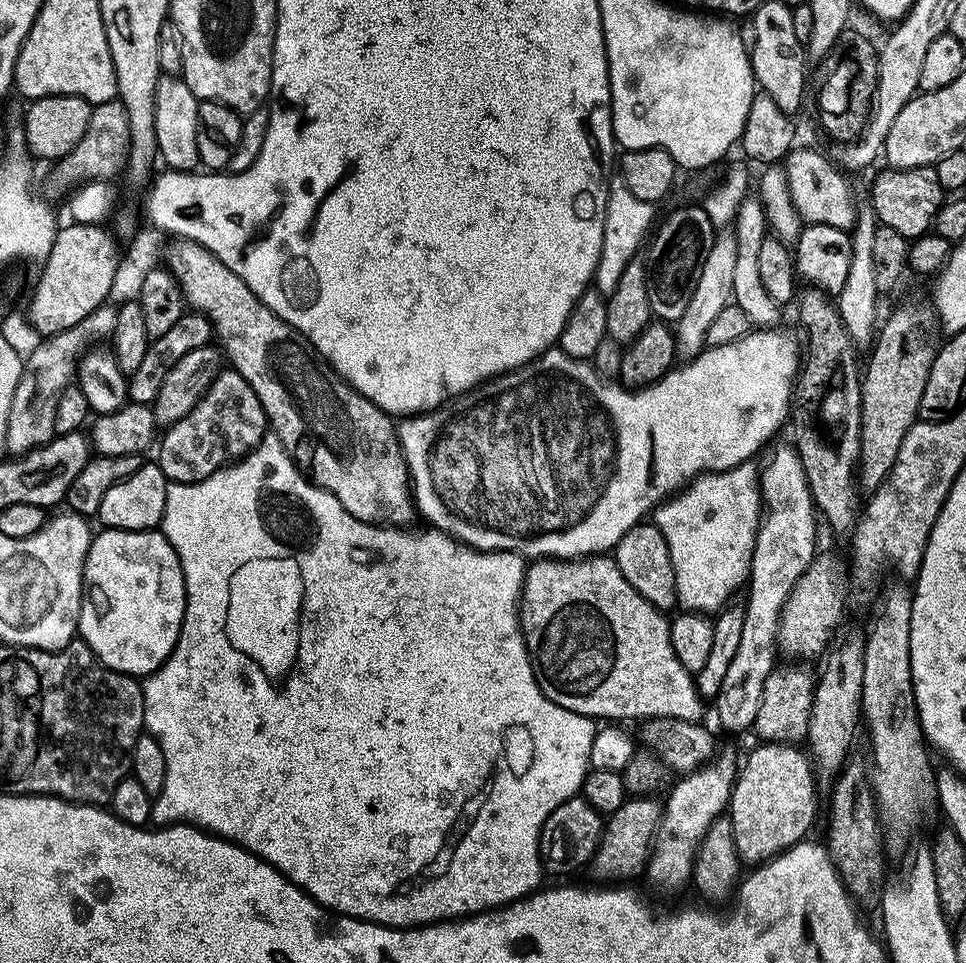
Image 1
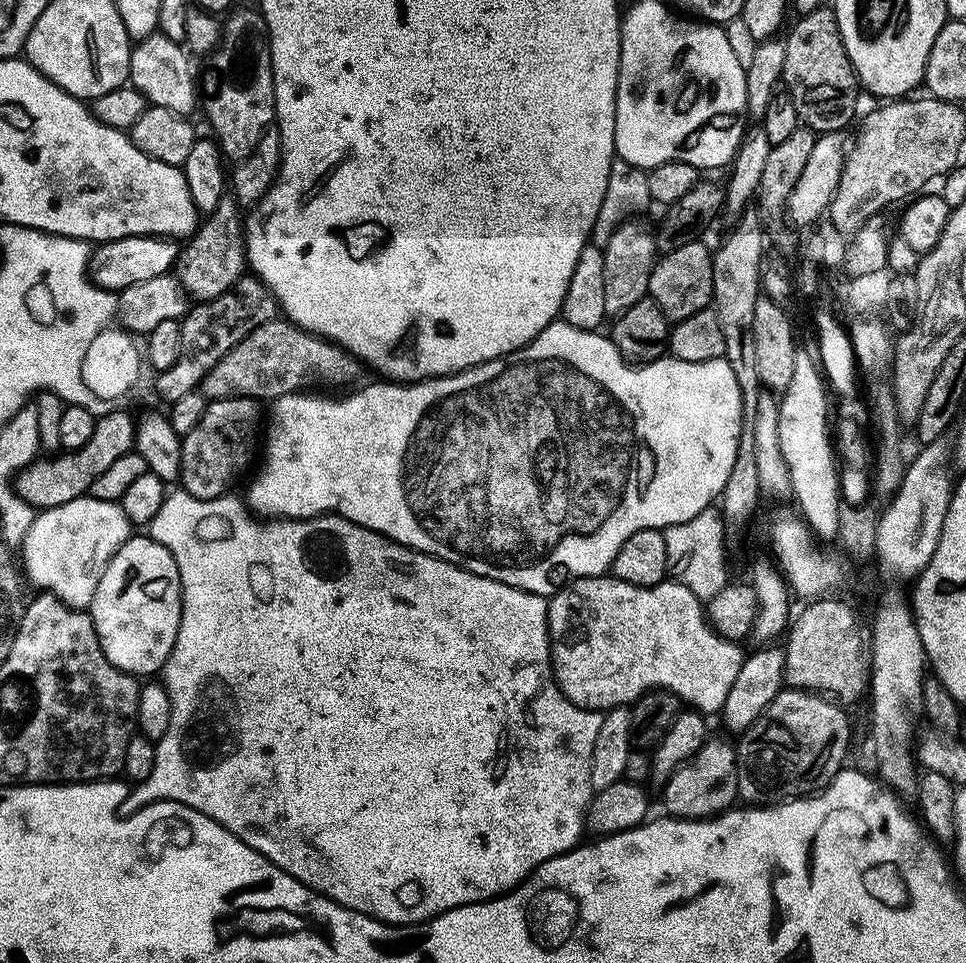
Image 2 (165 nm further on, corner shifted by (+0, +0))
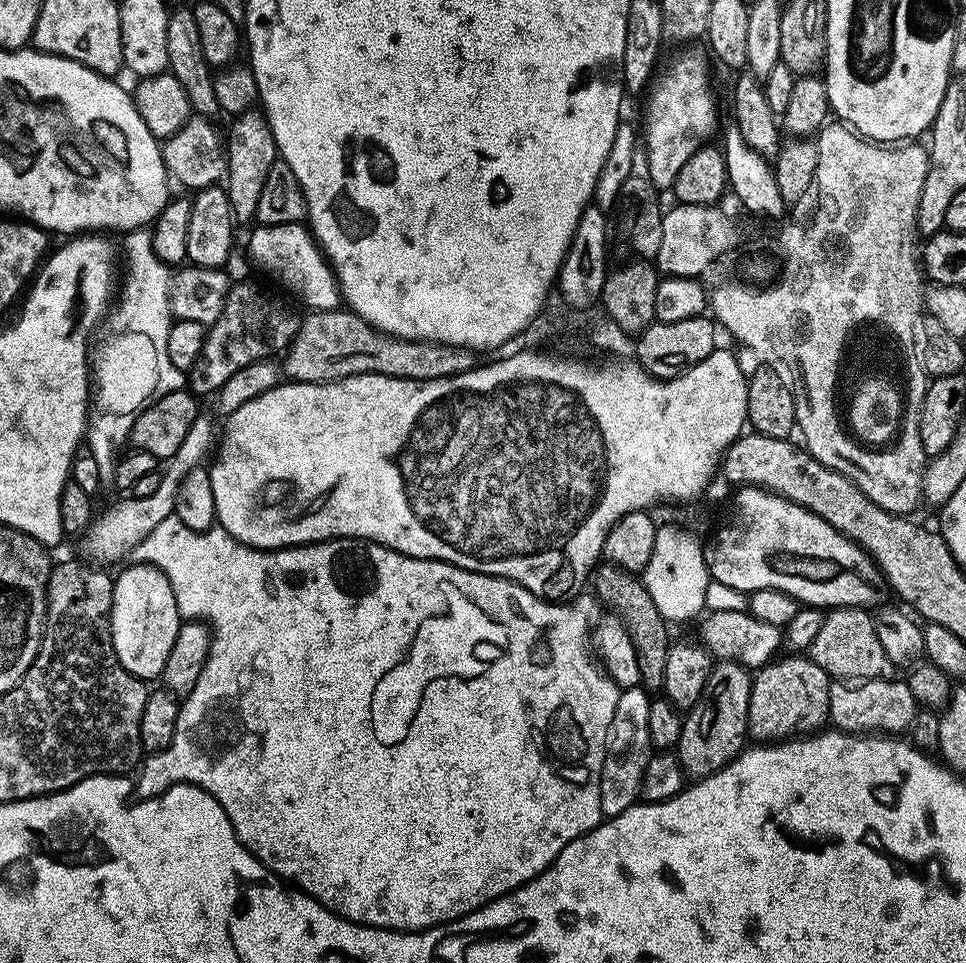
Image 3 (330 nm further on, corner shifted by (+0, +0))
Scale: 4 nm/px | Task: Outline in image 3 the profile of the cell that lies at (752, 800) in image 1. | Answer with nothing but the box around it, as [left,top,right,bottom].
[748,654,834,742]

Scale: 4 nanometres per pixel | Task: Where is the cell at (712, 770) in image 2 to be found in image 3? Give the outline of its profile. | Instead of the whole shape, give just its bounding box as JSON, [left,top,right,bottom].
[678,662,753,782]

